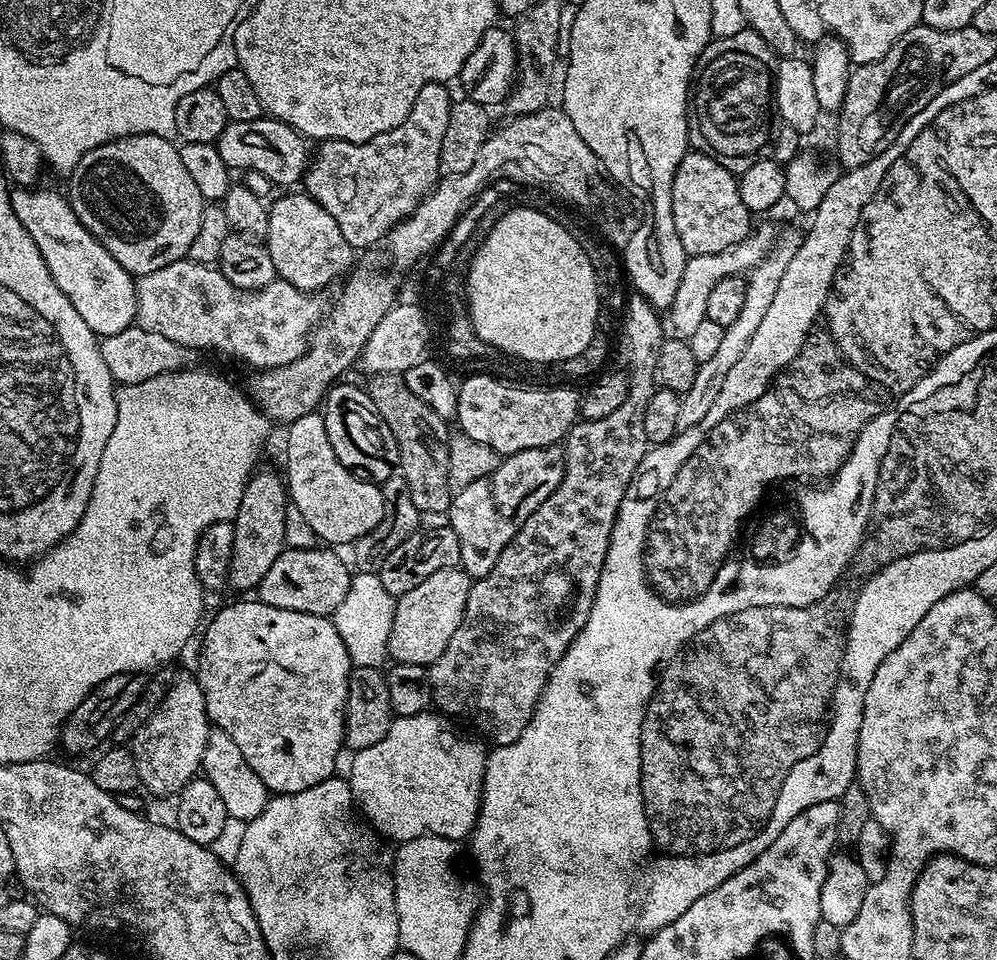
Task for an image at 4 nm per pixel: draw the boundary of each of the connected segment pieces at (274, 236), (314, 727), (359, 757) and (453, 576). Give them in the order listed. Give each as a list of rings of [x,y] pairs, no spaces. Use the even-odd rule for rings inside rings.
[[[300,190],[289,192],[292,192],[289,196],[280,196],[276,201],[271,201],[266,247],[279,279],[290,282],[290,286],[303,292],[320,294],[335,276],[342,275],[351,266],[354,249],[346,238],[342,238],[338,222],[326,214],[313,196]]]
[[[236,598],[233,604],[228,604],[203,629],[204,641],[200,644],[200,665],[194,669],[194,675],[202,686],[202,694],[206,702],[209,721],[220,728],[242,750],[242,758],[250,762],[250,770],[262,778],[269,793],[285,796],[302,790],[310,790],[310,786],[318,786],[318,782],[333,779],[336,759],[340,756],[340,748],[344,743],[344,707],[348,697],[348,676],[353,670],[350,654],[346,654],[346,642],[342,642],[342,634],[338,634],[336,623],[327,616],[318,614],[302,614],[298,610],[278,610],[278,606],[270,606],[259,598]]]
[[[432,710],[413,716],[398,716],[393,719],[390,730],[386,730],[382,742],[374,742],[374,746],[366,746],[353,755],[356,757],[352,760],[352,773],[346,776],[352,787],[352,799],[363,819],[381,837],[389,836],[395,842],[419,836],[441,836],[463,842],[471,837],[480,813],[486,748],[479,739],[467,740],[455,726],[449,717]]]
[[[447,568],[430,574],[414,590],[406,590],[406,594],[396,597],[394,610],[394,626],[390,630],[388,655],[397,664],[414,662],[430,666],[440,657],[442,650],[450,646],[450,638],[454,638],[454,630],[462,622],[466,614],[466,598],[470,598],[473,577],[463,568]]]

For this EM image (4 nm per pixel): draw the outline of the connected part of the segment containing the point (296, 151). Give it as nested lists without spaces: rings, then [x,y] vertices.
[[[271,118],[250,122],[231,121],[216,139],[215,146],[218,154],[222,154],[222,162],[226,162],[228,169],[241,168],[244,172],[257,172],[272,184],[299,185],[310,163],[309,141],[299,132],[295,132],[290,125]]]

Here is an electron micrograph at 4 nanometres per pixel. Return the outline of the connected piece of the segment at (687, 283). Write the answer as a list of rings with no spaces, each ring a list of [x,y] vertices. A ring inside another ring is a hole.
[[[768,224],[755,229],[742,242],[738,242],[730,250],[724,250],[722,254],[698,254],[689,256],[686,262],[686,270],[682,270],[682,282],[678,282],[678,291],[674,294],[674,302],[667,309],[666,316],[672,319],[672,328],[677,337],[687,338],[694,334],[694,330],[703,320],[708,318],[706,314],[706,301],[718,282],[727,276],[747,274],[758,266],[766,258],[766,254],[774,243],[774,231]]]

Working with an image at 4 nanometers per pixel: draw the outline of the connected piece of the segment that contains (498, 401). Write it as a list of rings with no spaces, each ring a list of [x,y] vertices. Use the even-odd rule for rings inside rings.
[[[468,376],[458,384],[455,423],[474,442],[486,442],[501,454],[550,448],[559,445],[577,423],[581,399],[572,388],[515,388],[492,376]]]

